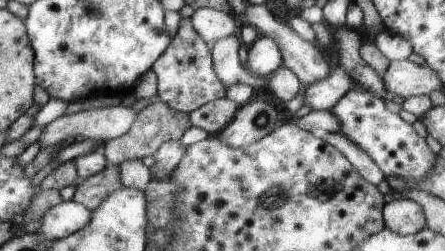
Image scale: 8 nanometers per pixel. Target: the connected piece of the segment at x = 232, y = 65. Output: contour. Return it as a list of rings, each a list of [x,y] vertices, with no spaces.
[[[238,34],[213,42],[211,49],[212,68],[215,75],[222,84],[247,84],[252,88],[258,88],[266,84],[266,79],[272,74],[264,77],[252,76],[246,72],[239,59],[240,39]]]

